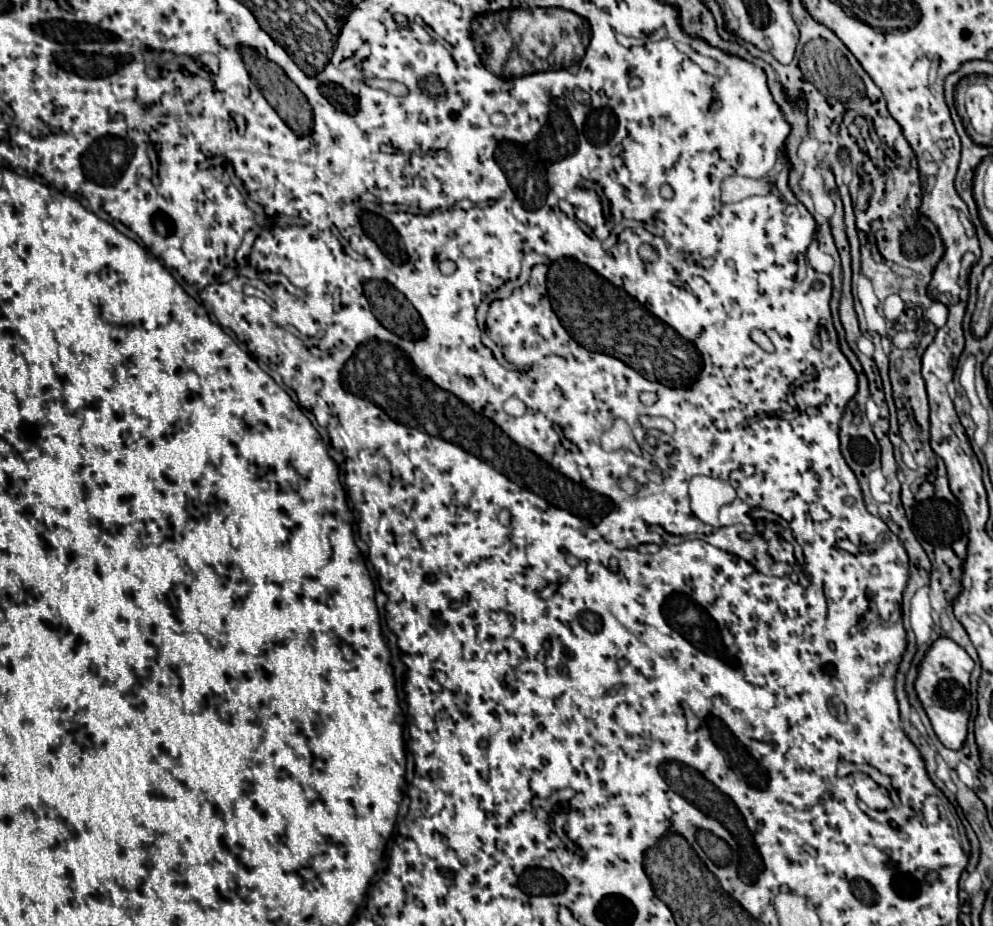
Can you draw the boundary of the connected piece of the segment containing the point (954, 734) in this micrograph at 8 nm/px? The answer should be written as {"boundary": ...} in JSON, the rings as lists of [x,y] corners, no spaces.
{"boundary":[[[940,636],[938,640],[934,640],[918,666],[918,676],[914,682],[918,700],[924,712],[928,714],[938,740],[950,750],[960,750],[966,740],[968,718],[970,718],[970,672],[972,668],[974,668],[972,658],[966,654],[962,646],[958,646],[948,636]]]}

